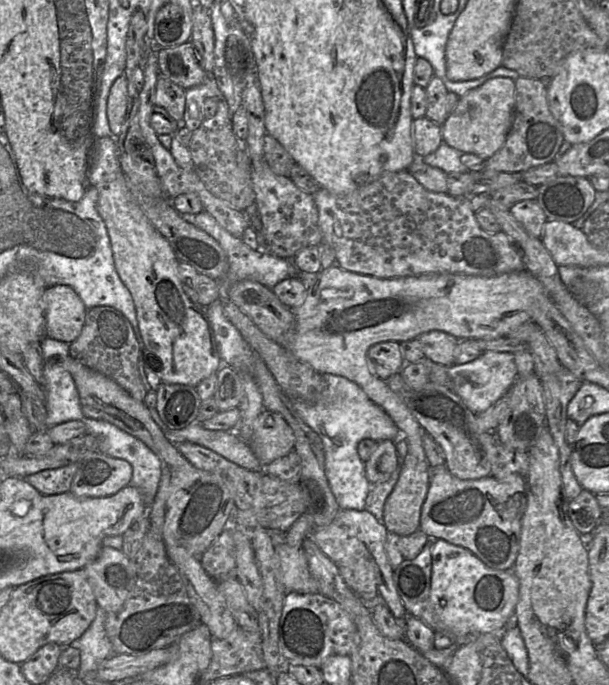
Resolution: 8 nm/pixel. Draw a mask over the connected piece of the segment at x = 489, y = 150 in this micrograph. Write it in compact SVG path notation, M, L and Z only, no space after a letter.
M492 78L459 98L456 107L442 125L442 140L463 154L475 154L484 160L499 151L513 123L515 109L515 80Z

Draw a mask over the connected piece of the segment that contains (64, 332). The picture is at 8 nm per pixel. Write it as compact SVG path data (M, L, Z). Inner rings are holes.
M46 287L43 309L46 337L70 344L80 335L88 309L71 287Z

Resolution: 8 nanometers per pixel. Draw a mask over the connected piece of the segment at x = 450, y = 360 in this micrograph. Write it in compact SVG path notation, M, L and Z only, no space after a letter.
M433 330L419 335L416 339L420 342L425 357L431 363L446 367L454 365L454 350L459 343L455 336Z

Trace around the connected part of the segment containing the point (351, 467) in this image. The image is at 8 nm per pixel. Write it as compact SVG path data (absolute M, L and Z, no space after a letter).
M324 374L326 388L315 403L292 400L301 419L319 436L324 447L325 475L340 509L365 510L372 487L365 472L357 446L363 439L395 441L401 431L393 419L374 403L354 382L336 375Z

